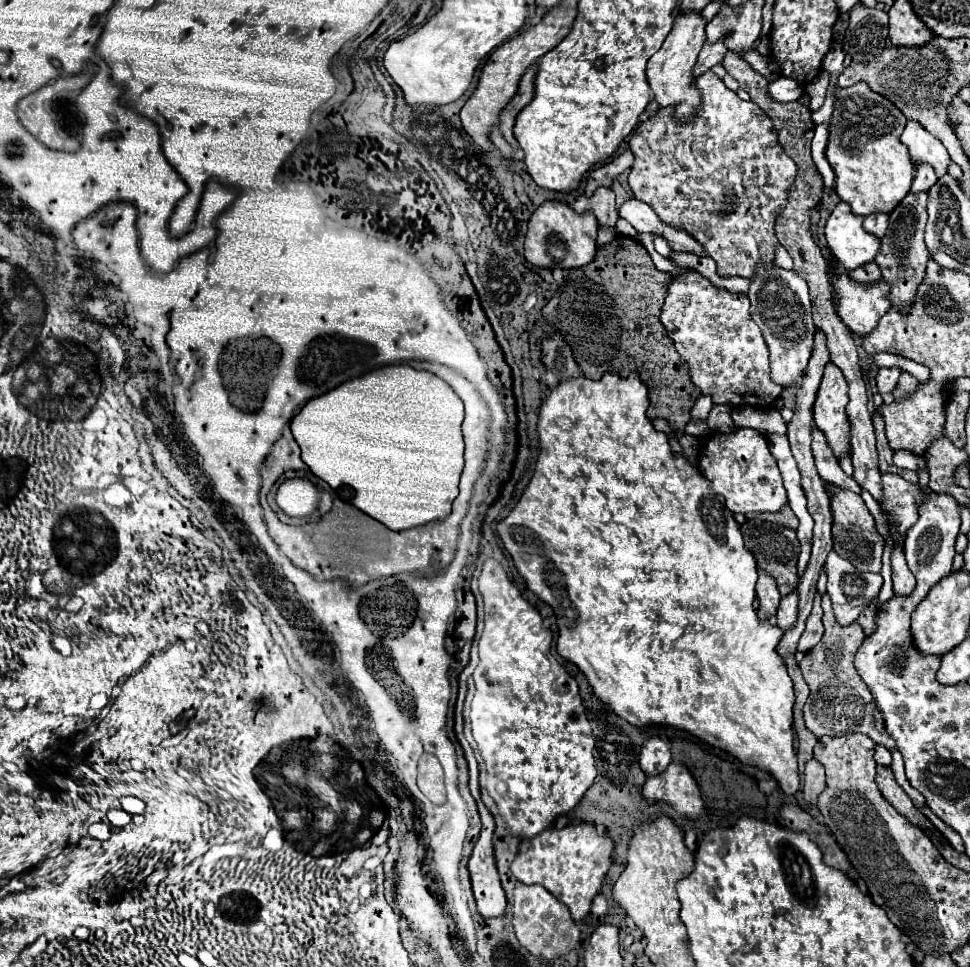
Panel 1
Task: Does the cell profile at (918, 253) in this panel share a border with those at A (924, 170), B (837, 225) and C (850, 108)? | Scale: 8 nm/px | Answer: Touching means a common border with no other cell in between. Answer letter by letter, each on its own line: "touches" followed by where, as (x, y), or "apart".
A: touches (918, 192)
B: touches (878, 250)
C: touches (898, 203)

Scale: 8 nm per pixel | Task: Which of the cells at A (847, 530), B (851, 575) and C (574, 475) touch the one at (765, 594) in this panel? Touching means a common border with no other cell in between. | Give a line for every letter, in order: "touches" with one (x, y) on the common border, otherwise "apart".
A: apart
B: apart
C: touches (763, 619)

